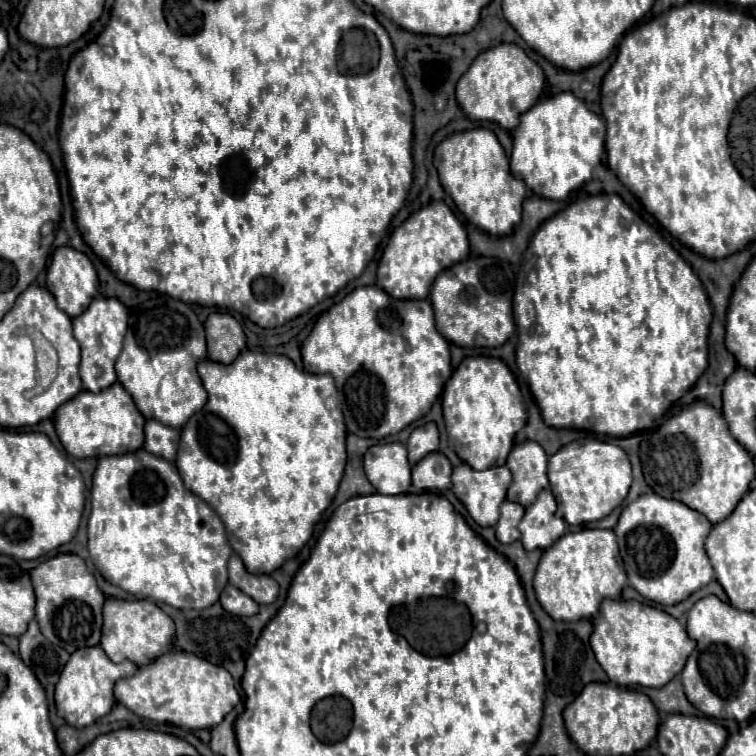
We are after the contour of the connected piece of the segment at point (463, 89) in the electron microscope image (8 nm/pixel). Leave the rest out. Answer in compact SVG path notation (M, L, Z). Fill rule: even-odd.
M499 43L483 53L479 53L471 67L461 75L457 83L457 101L467 117L479 121L495 121L503 129L511 131L517 127L517 117L521 109L529 109L533 101L539 99L545 85L545 75L541 67L527 57L527 53L515 43Z

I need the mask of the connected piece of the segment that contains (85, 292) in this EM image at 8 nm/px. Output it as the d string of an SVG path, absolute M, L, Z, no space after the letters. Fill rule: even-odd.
M73 247L55 249L55 253L51 257L51 265L47 269L47 289L53 293L53 297L57 299L57 305L69 317L79 315L79 313L83 313L89 307L91 299L97 293L97 285L99 285L97 271L95 271L91 259L83 251L77 251Z

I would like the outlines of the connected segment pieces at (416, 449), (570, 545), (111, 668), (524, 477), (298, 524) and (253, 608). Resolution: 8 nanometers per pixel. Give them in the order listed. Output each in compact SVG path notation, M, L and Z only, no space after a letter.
M433 421L413 429L413 433L409 435L407 451L409 451L411 465L415 465L417 461L421 461L423 457L427 457L429 453L433 453L437 449L439 449L439 431Z
M581 529L565 533L543 551L533 585L537 601L555 621L593 619L601 599L619 599L621 589L627 585L625 569L619 567L619 547L613 529Z
M97 645L97 647L85 647L85 649L77 649L65 669L61 671L61 677L55 685L55 705L57 705L57 713L73 727L87 727L93 721L97 721L99 717L107 715L111 711L111 707L115 705L113 699L113 685L117 679L121 677L129 677L137 671L137 665L131 661L121 661L121 663L113 663L107 653Z
M523 441L519 445L515 445L507 457L507 467L511 469L513 473L513 481L507 489L507 499L509 501L517 501L521 505L531 505L533 503L533 497L537 497L537 493L541 489L547 489L549 487L549 481L547 481L547 455L543 451L543 447L537 443L537 441Z
M241 351L229 365L203 359L197 369L209 399L181 429L181 443L189 445L191 451L177 455L175 465L185 487L205 499L225 521L229 545L243 559L245 569L269 575L309 541L315 523L331 505L343 477L347 429L341 407L327 405L329 397L337 397L335 381L331 375L309 375L297 369L285 355L257 351Z
M227 583L225 589L221 591L221 605L227 613L233 615L255 615L259 609L259 605L249 595L245 595L231 583Z

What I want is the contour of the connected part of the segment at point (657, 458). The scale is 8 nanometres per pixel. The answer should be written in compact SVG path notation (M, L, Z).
M693 401L679 415L667 419L657 429L647 431L641 441L639 457L641 457L645 481L657 495L681 501L691 509L697 509L711 523L719 523L721 519L725 519L735 509L739 499L749 491L749 483L753 481L751 455L733 439L721 413L705 401Z

